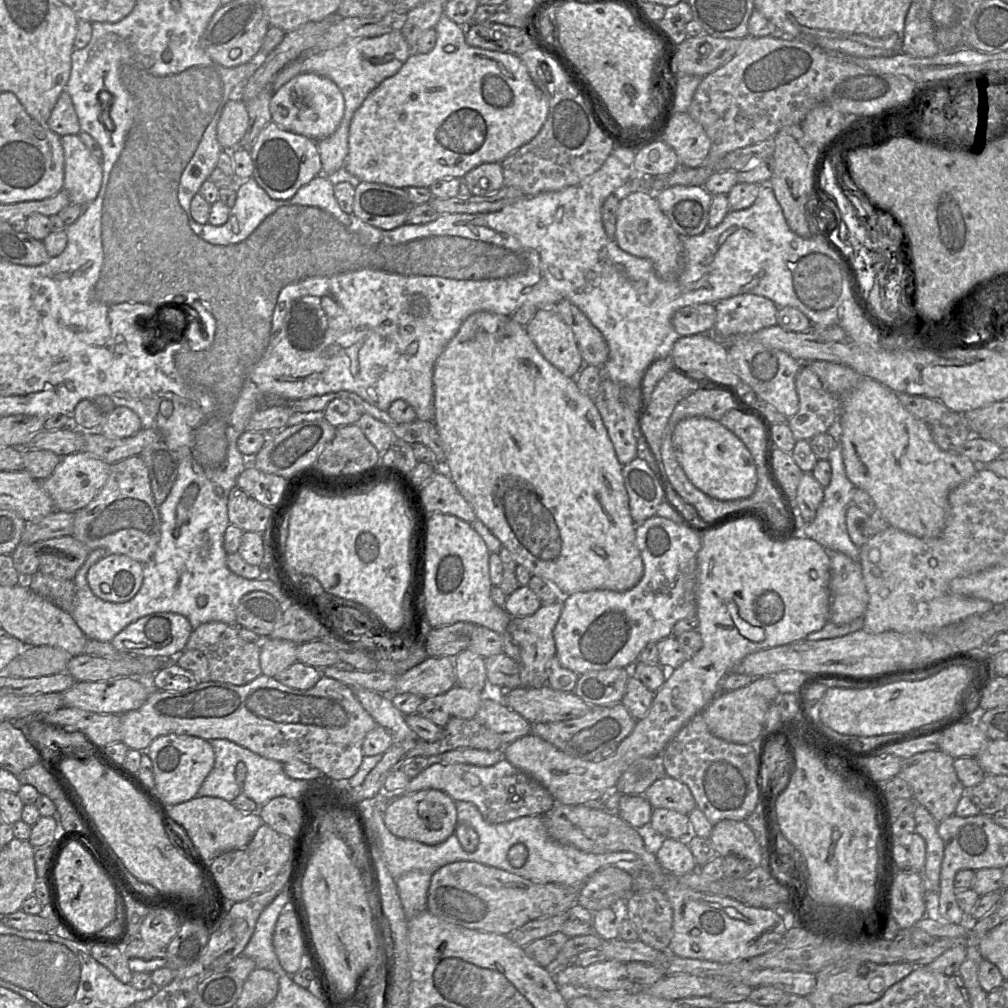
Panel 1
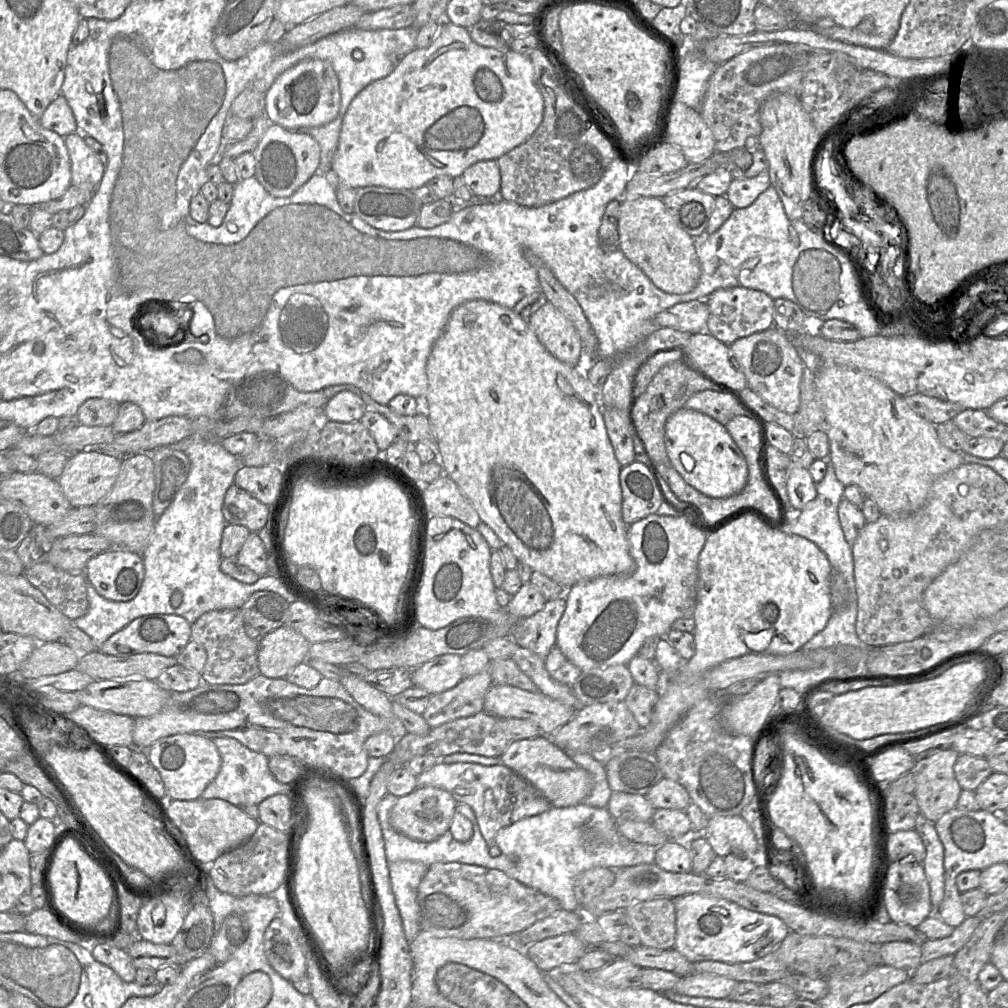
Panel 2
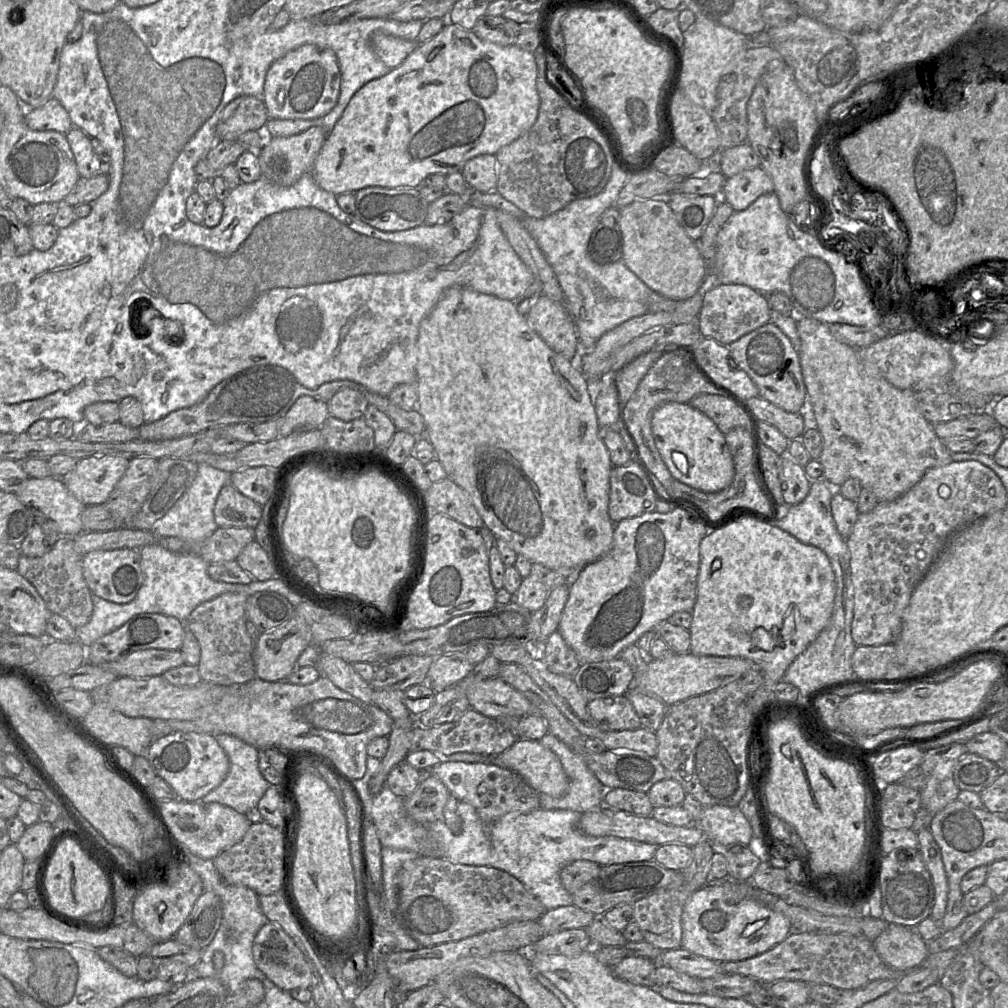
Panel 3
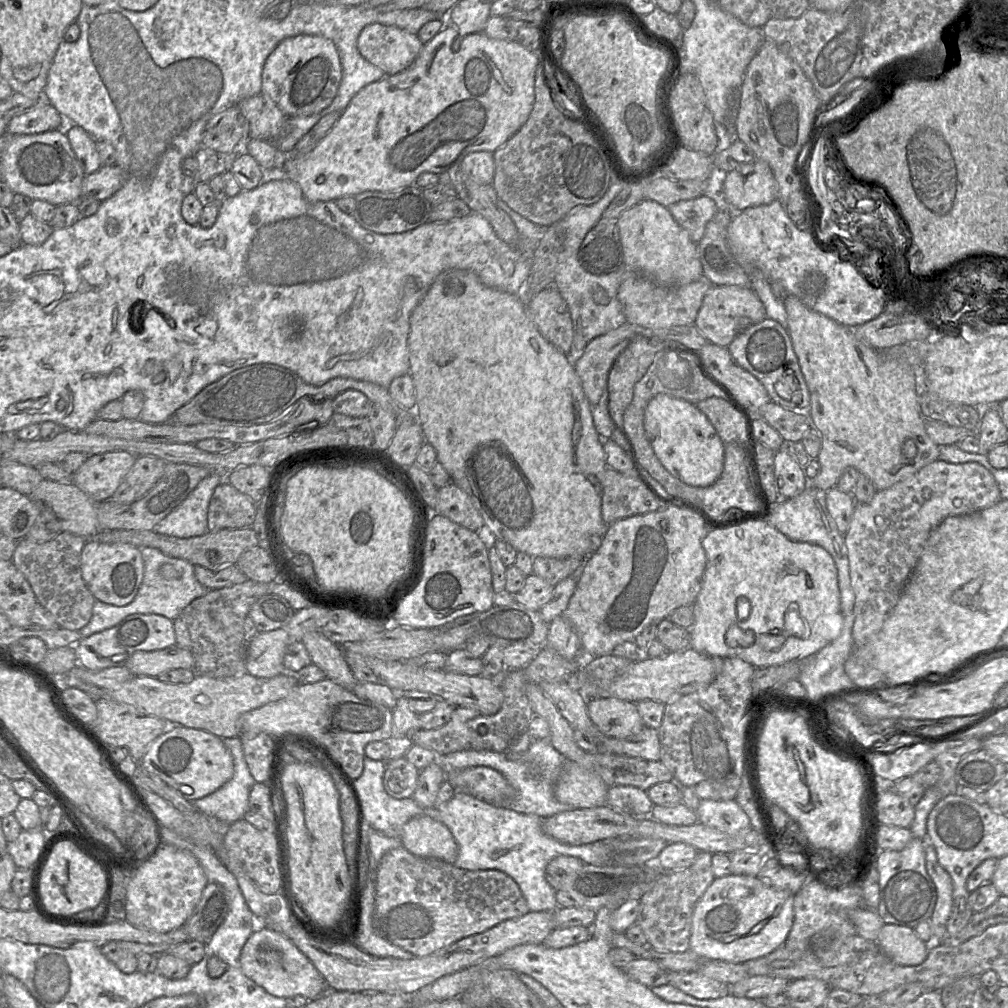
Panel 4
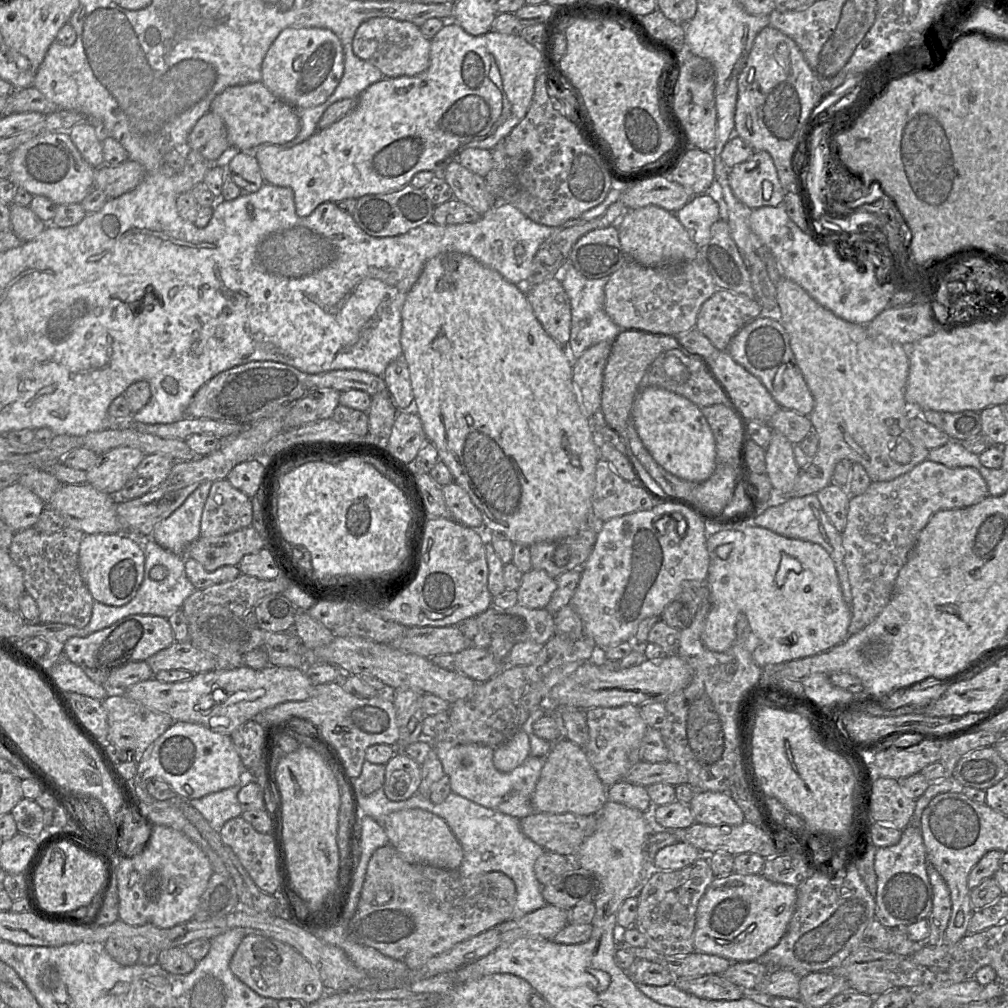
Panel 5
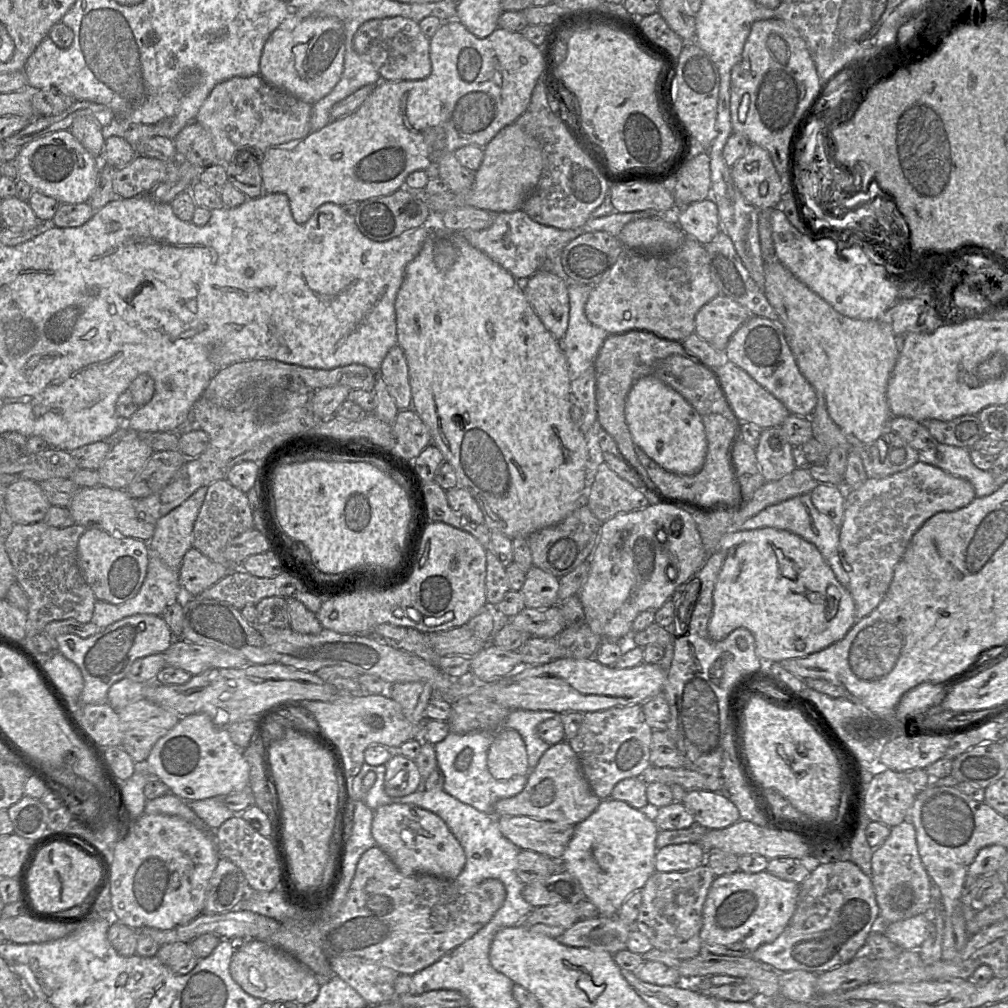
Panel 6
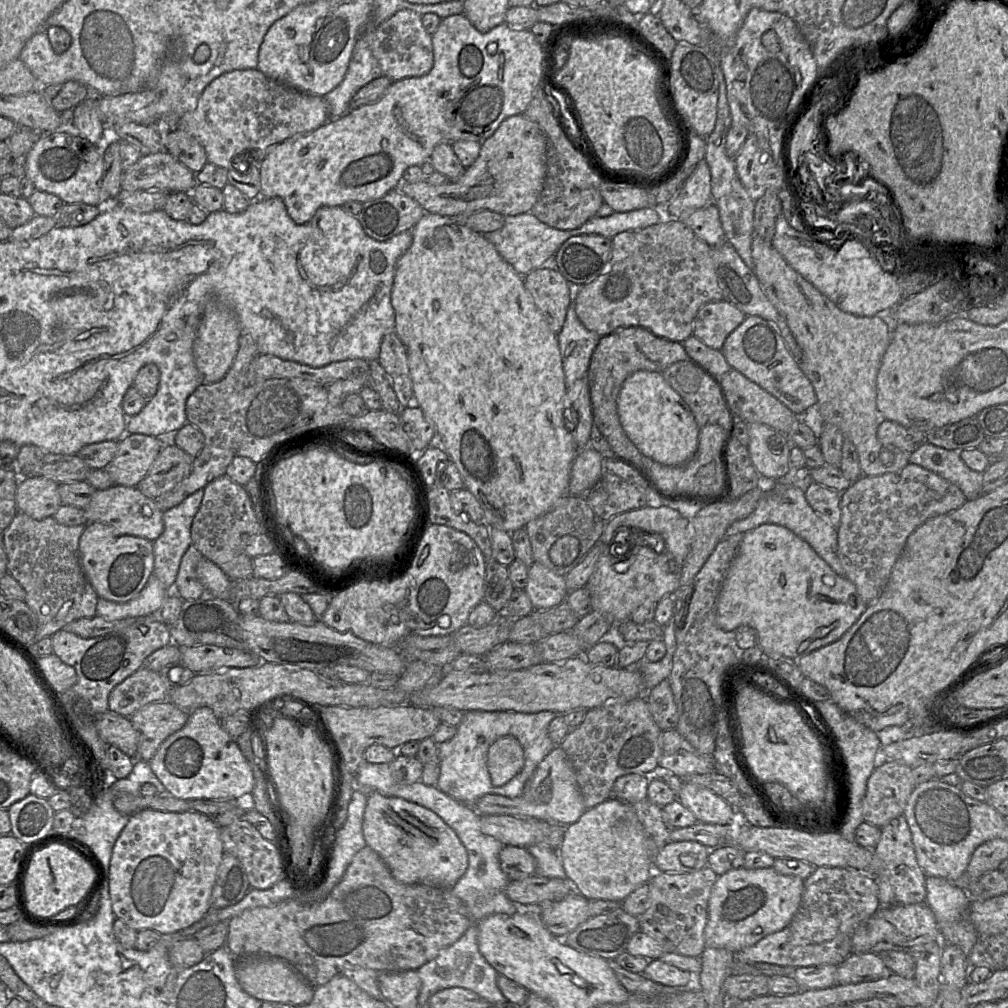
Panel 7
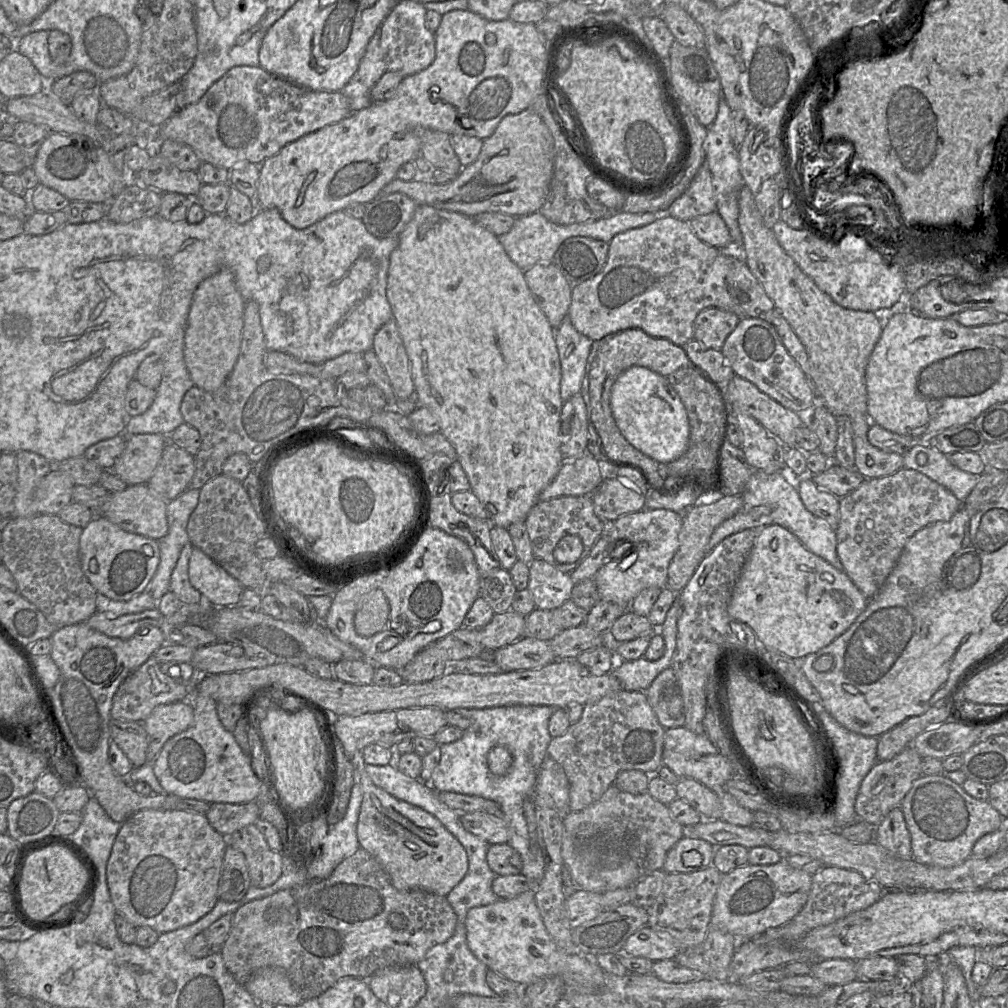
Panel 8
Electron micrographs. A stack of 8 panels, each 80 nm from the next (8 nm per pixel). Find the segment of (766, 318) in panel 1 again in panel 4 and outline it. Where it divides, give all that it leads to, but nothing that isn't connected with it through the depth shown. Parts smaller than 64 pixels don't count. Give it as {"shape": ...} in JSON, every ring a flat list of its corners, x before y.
{"shape":[[716,285,705,294,694,324,708,342,727,348,739,333,765,317,765,307,752,288]]}

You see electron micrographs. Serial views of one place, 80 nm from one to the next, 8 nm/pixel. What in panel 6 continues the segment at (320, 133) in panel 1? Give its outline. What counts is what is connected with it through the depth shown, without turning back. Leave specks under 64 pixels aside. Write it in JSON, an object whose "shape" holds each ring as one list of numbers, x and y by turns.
{"shape":[[310,17,285,21,266,41,259,75,271,86,314,104,335,87,344,68,345,31,341,21,330,17]]}

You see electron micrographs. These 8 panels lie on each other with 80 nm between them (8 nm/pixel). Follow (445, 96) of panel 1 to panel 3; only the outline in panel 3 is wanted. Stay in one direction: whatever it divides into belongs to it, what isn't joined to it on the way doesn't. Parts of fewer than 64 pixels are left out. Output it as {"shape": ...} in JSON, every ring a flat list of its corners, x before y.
{"shape":[[445,20,442,30,428,42,418,45,402,64,391,69,383,77,366,83,352,96,340,119,327,134,310,174,320,188,337,196,346,192,355,193,362,188,373,186,419,188,428,175,436,173,448,175,459,172,471,158,483,154,495,155,499,149,517,139,535,123,540,103,536,78,537,65,534,52,521,49,516,44,500,46,481,40,471,30,465,30]]}

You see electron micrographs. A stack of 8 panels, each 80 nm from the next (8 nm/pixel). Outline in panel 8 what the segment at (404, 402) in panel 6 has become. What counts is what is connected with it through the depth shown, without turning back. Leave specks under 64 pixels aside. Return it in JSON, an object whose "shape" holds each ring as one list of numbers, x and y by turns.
{"shape":[[394,317,376,332,373,350,389,377,396,397,400,400,414,397,410,361]]}

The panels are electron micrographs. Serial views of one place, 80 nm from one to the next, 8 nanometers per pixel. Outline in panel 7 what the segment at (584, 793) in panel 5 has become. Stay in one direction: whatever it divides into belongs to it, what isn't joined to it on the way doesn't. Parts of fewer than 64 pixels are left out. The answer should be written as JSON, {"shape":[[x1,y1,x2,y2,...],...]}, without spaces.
{"shape":[[555,745,551,752,540,762,521,795,509,798,487,794,480,797,472,808,479,815,532,817,550,824,562,824,563,826,575,823,587,810,574,768,566,752,558,745]]}

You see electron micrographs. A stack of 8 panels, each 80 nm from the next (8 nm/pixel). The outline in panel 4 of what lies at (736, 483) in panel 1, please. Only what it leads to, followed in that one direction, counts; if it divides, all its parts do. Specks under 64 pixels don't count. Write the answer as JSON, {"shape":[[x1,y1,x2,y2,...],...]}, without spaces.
{"shape":[[657,394,644,412,645,434,661,464,682,482,698,487,715,483,722,474,725,444,707,416,686,400]]}

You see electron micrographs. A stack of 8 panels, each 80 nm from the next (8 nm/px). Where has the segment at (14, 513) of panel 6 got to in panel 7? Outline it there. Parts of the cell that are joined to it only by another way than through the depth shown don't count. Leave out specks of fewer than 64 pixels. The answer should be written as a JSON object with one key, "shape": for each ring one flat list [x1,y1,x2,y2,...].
{"shape":[[21,477,16,490,18,512,36,520,53,517,62,502,59,484,44,477]]}

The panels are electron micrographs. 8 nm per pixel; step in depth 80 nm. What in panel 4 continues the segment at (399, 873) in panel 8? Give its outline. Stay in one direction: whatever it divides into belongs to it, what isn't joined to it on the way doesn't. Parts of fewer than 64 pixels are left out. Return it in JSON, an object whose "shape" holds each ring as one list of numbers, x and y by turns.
{"shape":[[418,815,406,822,399,837,402,847,410,853,454,864,458,845,450,830,442,822,426,815]]}

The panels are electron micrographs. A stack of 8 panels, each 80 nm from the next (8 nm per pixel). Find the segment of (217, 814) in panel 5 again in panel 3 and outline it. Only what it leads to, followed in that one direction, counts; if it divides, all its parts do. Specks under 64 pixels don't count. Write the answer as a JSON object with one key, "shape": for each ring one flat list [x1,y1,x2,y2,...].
{"shape":[[220,734,215,737,229,758,230,769,222,783,202,797,200,801,205,804,217,802,245,814,250,809,257,807,272,784,263,777,259,770,257,748,229,734]]}

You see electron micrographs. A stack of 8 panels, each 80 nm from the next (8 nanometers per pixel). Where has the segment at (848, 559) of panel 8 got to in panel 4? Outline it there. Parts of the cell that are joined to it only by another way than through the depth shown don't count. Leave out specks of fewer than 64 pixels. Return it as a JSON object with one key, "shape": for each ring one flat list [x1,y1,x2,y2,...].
{"shape":[[936,460,890,488,877,491,869,503,857,504,856,502,849,529,844,534,848,549,851,584,855,594,855,620,852,629,855,645,866,644,874,634,881,630,886,618,896,606,931,531,936,526,947,517,972,514,994,506,1001,500,995,478,979,463,954,464]]}

